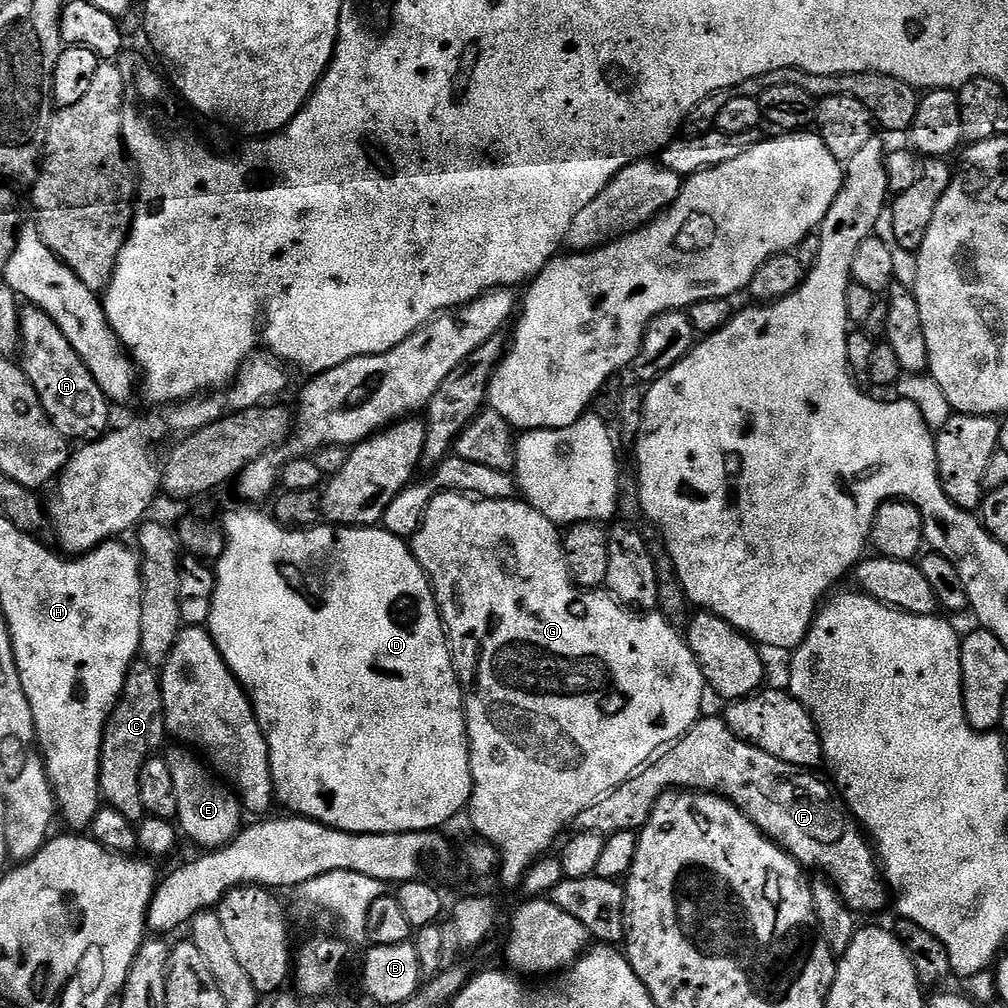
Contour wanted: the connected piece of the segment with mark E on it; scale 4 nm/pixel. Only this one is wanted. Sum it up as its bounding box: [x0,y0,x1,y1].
[166,746,246,849]

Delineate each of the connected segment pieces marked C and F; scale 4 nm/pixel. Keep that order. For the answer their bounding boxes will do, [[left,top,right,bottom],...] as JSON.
[[100,659,165,825],[574,715,890,914]]

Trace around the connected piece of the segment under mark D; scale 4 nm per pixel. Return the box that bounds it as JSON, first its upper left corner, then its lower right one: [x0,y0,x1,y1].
[206,506,472,832]

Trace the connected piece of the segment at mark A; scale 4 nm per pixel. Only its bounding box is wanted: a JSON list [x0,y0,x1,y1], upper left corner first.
[18,307,113,442]

